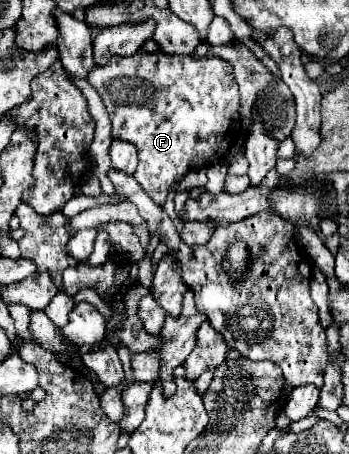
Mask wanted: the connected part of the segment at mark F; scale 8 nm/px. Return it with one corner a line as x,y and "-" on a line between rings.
136,52
124,58
112,58
106,66
96,66
88,74
88,82
96,88
106,104
112,136
128,140
138,148
138,168
134,178
150,198
164,206
170,186
182,180
188,172
206,168
208,164
222,162
234,146
238,134
238,86
234,82
232,66
220,56
166,56
160,52

